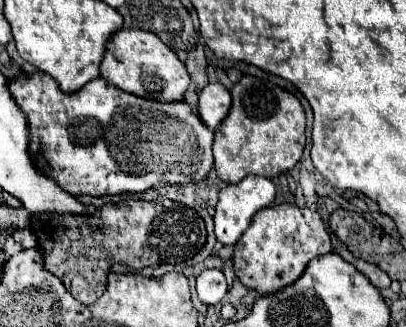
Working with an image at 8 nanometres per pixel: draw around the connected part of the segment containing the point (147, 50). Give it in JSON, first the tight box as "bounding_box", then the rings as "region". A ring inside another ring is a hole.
{"bounding_box":[100,28,190,102],"region":[[[122,28],[120,32],[114,32],[110,36],[110,42],[106,44],[106,52],[100,62],[100,76],[126,92],[160,102],[182,100],[190,84],[190,76],[184,64],[156,34],[130,28]]]}

